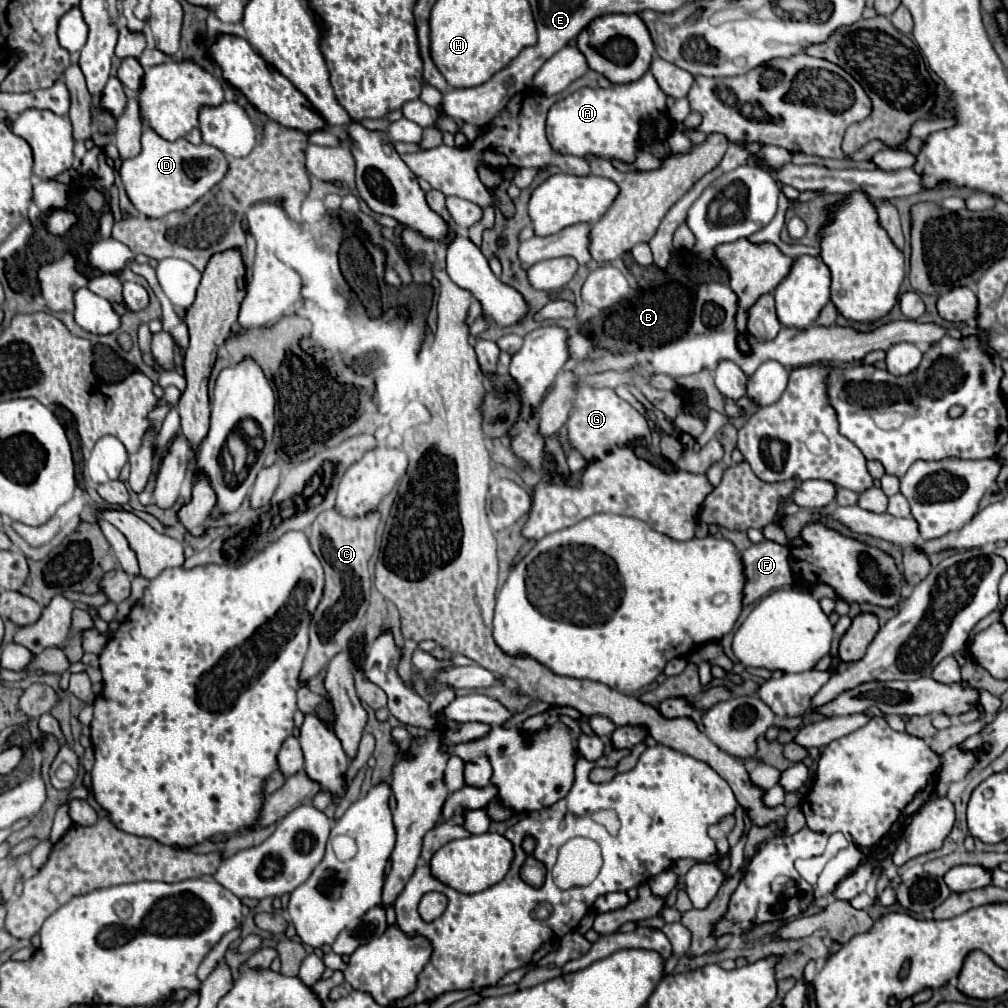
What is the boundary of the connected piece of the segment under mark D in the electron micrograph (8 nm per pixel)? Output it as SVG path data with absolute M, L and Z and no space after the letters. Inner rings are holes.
M151 127L143 129L141 145L143 151L133 159L125 159L119 173L131 203L147 217L163 217L171 211L191 207L197 199L211 191L229 169L225 155L217 151L217 147L207 143L193 145L183 137L177 141L167 141L161 139L161 135L157 135Z

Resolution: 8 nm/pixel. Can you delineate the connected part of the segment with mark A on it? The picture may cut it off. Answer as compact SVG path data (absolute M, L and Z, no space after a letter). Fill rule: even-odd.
M647 71L633 83L613 85L611 89L581 87L557 101L547 113L547 135L551 147L565 155L585 157L587 153L595 153L603 159L633 161L639 149L641 119L651 121L657 137L665 139L671 129L665 111L665 93L659 89L655 77Z

